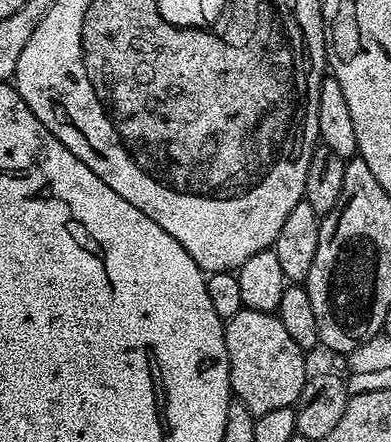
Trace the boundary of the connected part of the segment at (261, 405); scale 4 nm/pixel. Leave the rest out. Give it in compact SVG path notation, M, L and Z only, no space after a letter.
M244 308L237 316L226 319L223 335L225 348L229 356L229 376L231 377L231 393L249 412L256 416L265 412L273 412L273 408L294 407L309 377L307 370L308 355L299 347L297 340L289 336L285 324L281 324L278 313L257 312Z

